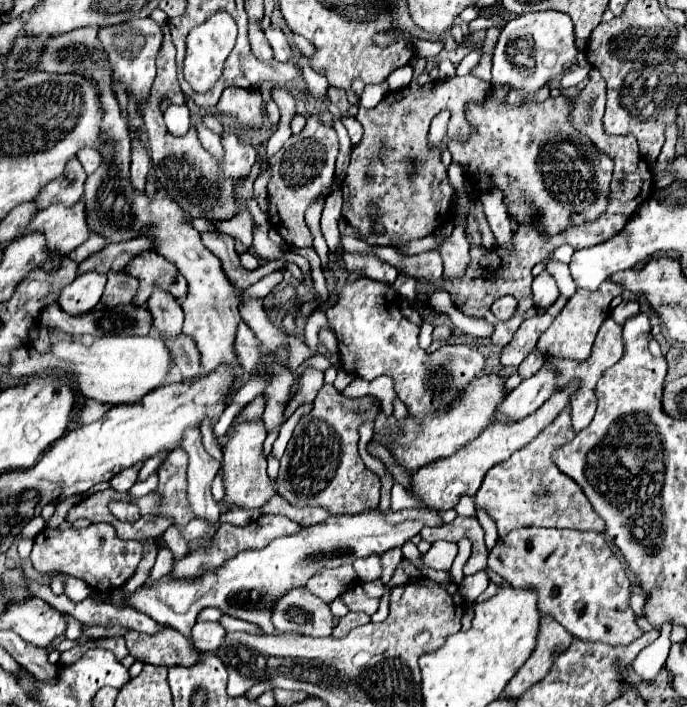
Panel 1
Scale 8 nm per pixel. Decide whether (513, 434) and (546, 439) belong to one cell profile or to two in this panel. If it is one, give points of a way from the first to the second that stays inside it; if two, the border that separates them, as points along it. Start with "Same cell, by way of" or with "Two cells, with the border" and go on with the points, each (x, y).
Two cells, with the border (511, 454), (514, 451), (518, 451), (526, 443), (534, 440), (536, 435), (547, 424), (550, 424), (551, 421)

